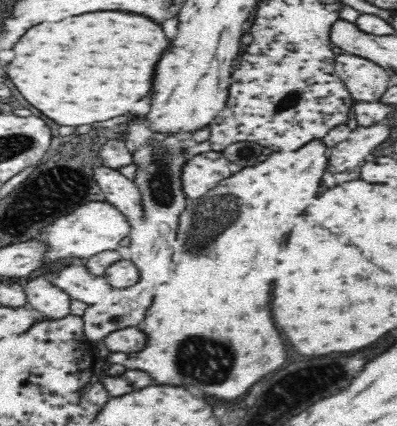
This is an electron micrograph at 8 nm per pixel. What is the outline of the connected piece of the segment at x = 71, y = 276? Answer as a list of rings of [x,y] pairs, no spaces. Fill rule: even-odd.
[[[81,263],[67,265],[57,276],[55,285],[72,299],[94,305],[101,302],[112,286],[104,276],[96,276],[88,266]]]

